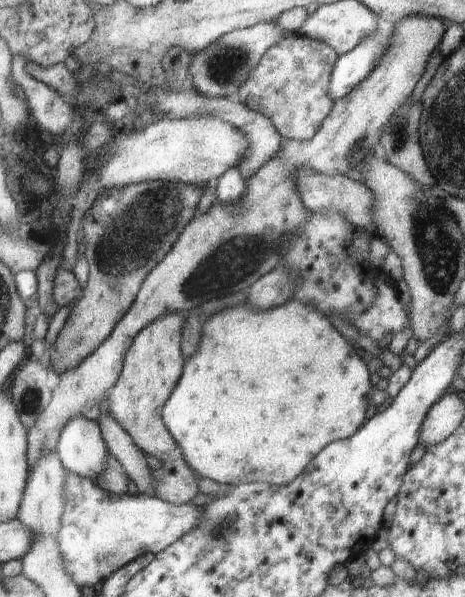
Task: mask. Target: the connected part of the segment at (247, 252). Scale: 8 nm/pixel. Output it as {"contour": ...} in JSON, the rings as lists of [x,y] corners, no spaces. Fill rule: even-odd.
{"contour":[[[411,16],[405,18],[394,26],[393,38],[391,38],[391,50],[387,50],[387,58],[375,66],[375,70],[357,86],[351,90],[347,96],[335,101],[331,112],[327,118],[321,122],[317,134],[305,142],[295,140],[283,140],[283,148],[279,156],[273,160],[265,162],[262,168],[249,175],[246,179],[247,190],[239,202],[227,202],[221,206],[219,202],[214,202],[211,208],[201,216],[193,218],[189,224],[181,231],[179,238],[167,252],[167,256],[155,265],[155,268],[143,279],[138,293],[129,310],[119,320],[113,332],[109,334],[107,340],[103,341],[75,370],[61,374],[60,382],[55,390],[52,390],[51,402],[39,415],[37,422],[28,428],[27,438],[27,460],[30,470],[37,464],[41,454],[45,452],[56,452],[57,442],[61,438],[63,428],[73,420],[73,418],[83,417],[93,422],[101,418],[101,402],[108,396],[110,388],[115,384],[123,366],[127,350],[133,342],[133,338],[147,328],[151,322],[157,318],[163,318],[167,314],[174,312],[187,313],[199,306],[201,303],[226,297],[232,293],[246,291],[253,282],[263,278],[265,274],[275,270],[280,263],[285,264],[287,250],[291,243],[295,242],[295,236],[301,234],[301,226],[309,218],[310,211],[303,206],[299,198],[299,190],[295,184],[295,172],[297,170],[315,170],[323,176],[357,176],[357,171],[361,170],[361,162],[367,160],[371,154],[376,154],[379,148],[379,138],[383,130],[391,124],[391,118],[395,116],[395,110],[401,108],[401,104],[407,102],[407,96],[413,92],[415,84],[425,72],[425,64],[429,62],[435,54],[442,36],[445,32],[443,21],[438,18],[427,18],[427,16]]]}

